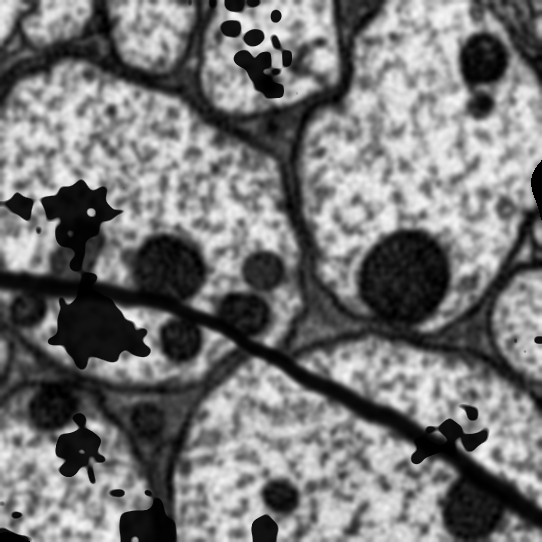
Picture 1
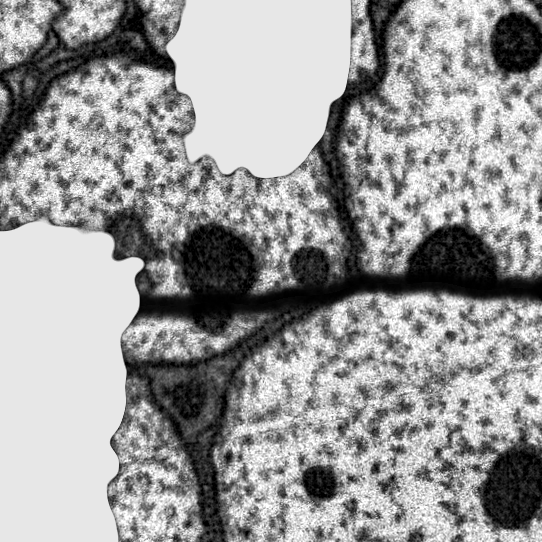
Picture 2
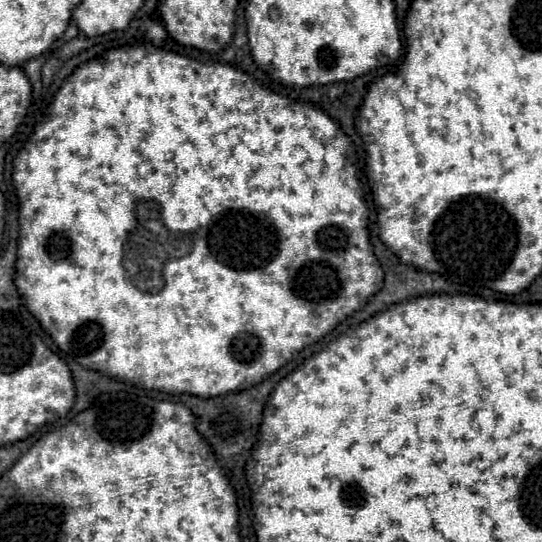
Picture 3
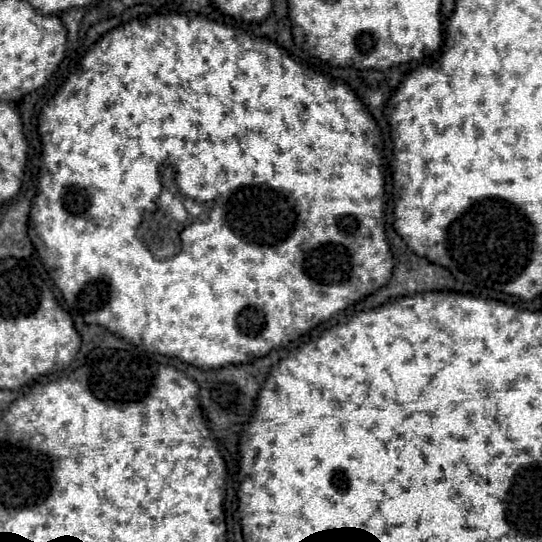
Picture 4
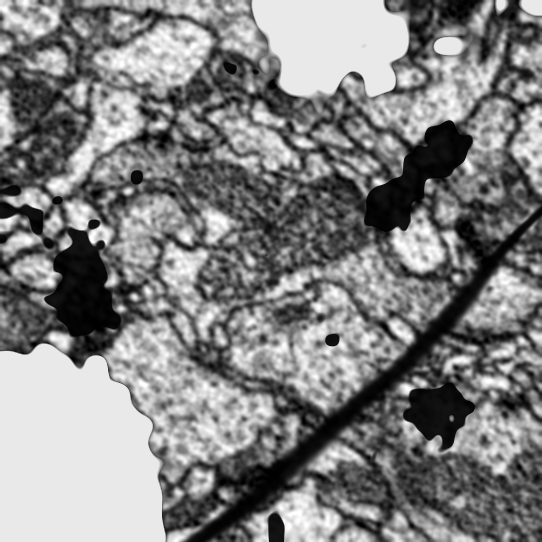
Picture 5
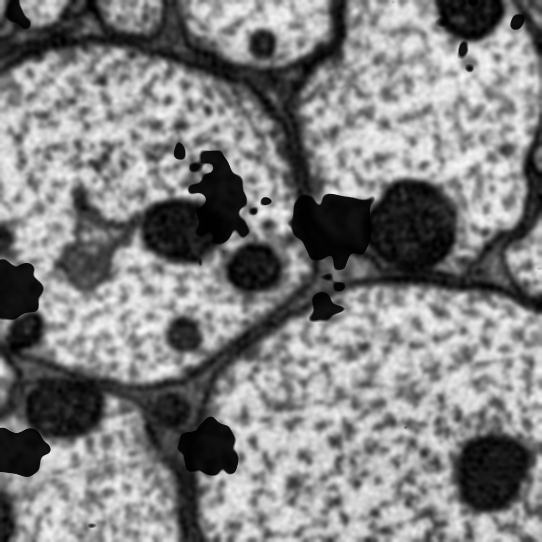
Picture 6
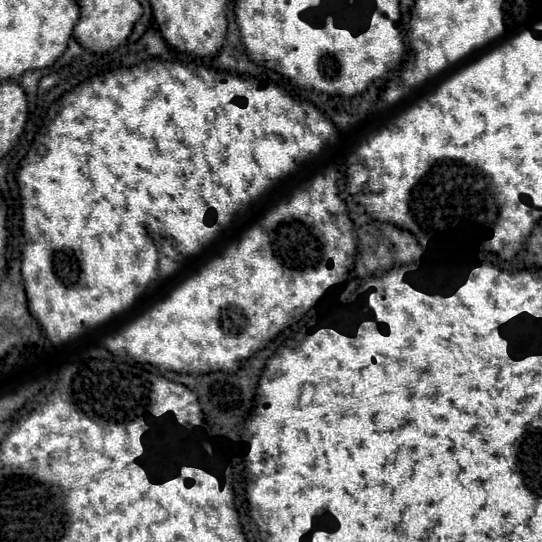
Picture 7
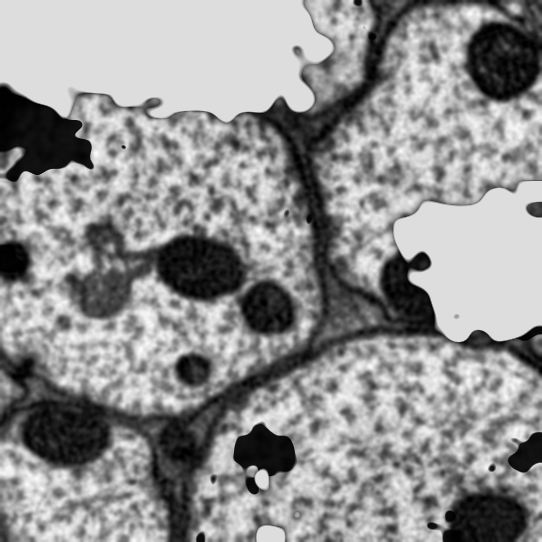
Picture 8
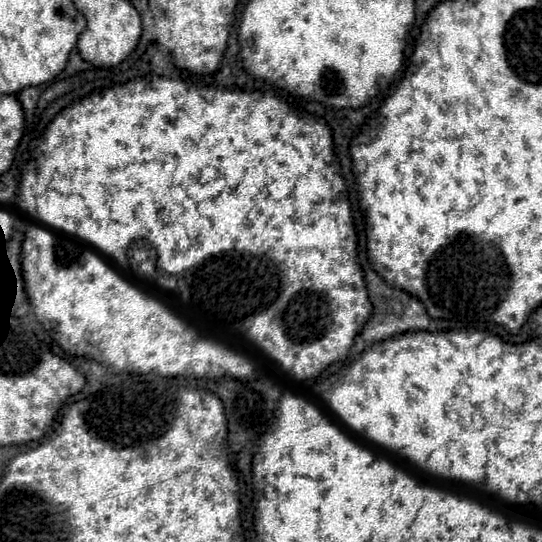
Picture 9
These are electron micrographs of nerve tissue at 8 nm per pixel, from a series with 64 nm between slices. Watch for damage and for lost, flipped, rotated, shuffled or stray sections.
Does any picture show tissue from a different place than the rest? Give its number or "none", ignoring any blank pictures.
5

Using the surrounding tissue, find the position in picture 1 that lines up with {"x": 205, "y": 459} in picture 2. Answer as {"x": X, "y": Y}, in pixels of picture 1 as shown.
{"x": 164, "y": 479}

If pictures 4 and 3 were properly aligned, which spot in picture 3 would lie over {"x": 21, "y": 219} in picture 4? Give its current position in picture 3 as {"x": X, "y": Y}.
{"x": 7, "y": 273}

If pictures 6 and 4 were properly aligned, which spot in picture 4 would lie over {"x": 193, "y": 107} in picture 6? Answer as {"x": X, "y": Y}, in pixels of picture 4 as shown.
{"x": 292, "y": 97}

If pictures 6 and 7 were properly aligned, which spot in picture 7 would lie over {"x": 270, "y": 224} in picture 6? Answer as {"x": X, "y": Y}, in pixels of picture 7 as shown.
{"x": 307, "y": 197}

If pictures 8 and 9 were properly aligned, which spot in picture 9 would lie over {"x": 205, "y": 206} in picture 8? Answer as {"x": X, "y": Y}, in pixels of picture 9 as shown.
{"x": 241, "y": 211}

